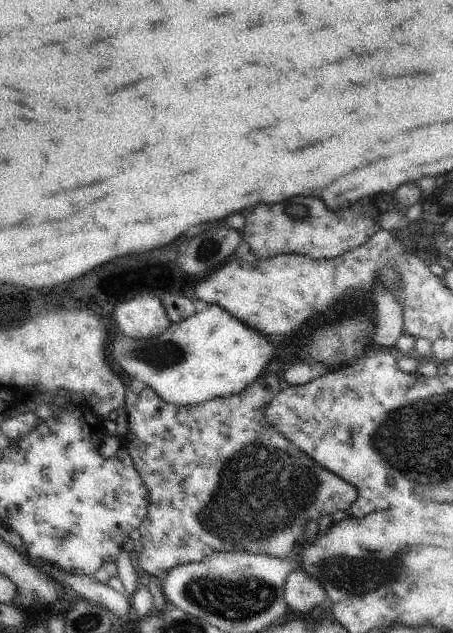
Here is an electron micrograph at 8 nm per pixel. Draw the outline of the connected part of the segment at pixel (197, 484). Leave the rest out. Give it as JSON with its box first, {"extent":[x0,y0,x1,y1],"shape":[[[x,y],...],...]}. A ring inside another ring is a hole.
{"extent":[122,373,358,583],"shape":[[[275,373],[266,375],[259,376],[235,396],[217,397],[196,405],[168,403],[149,387],[141,392],[126,389],[127,434],[122,446],[129,450],[149,492],[147,516],[137,528],[143,543],[138,563],[158,583],[174,568],[201,562],[213,553],[248,552],[282,559],[292,556],[311,520],[337,510],[347,512],[355,502],[358,492],[353,484],[319,466],[267,424],[266,408],[284,385]]]}

